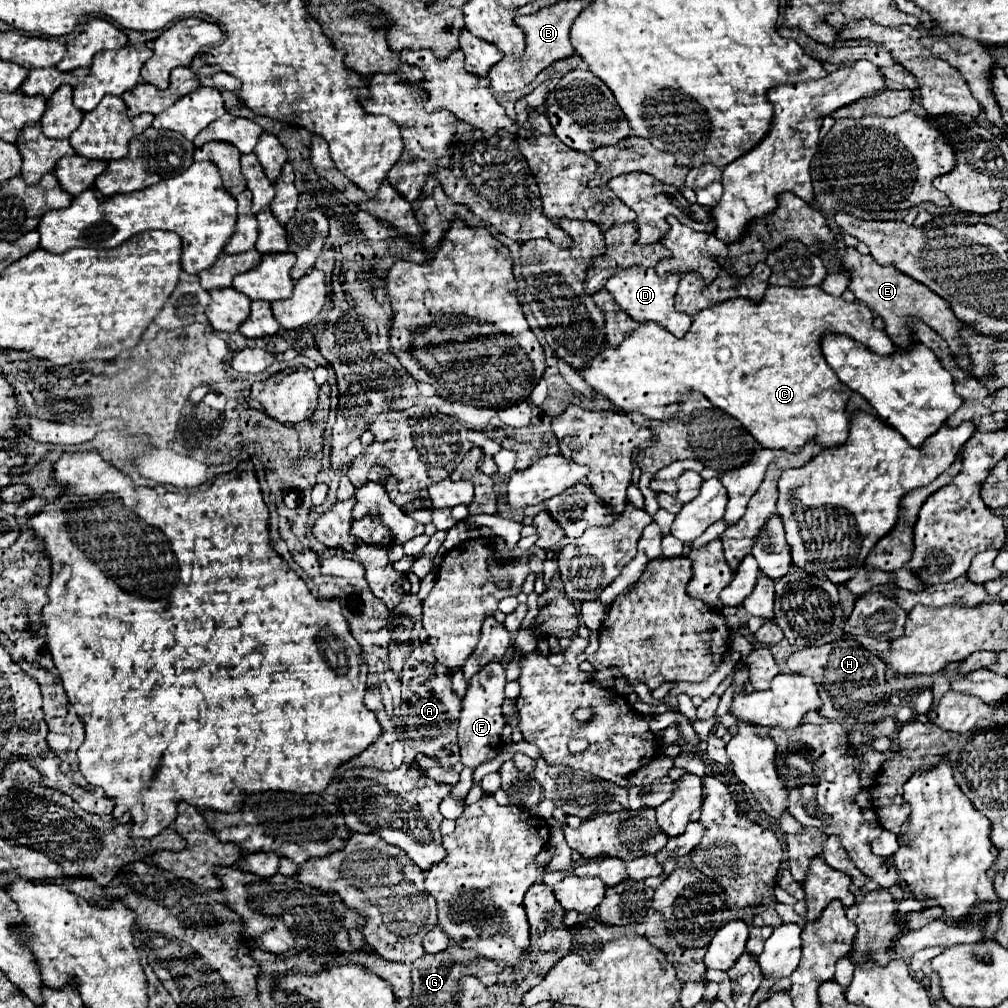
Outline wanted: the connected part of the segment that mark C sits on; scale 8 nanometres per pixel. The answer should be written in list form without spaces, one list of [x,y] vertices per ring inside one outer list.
[[[770,287],[758,305],[752,305],[746,299],[734,299],[704,309],[694,317],[684,339],[676,339],[656,323],[644,323],[628,335],[620,347],[604,343],[604,351],[584,367],[580,375],[592,389],[610,399],[624,413],[636,411],[646,417],[666,421],[676,415],[678,409],[674,407],[688,393],[698,391],[718,409],[736,417],[766,449],[800,453],[800,447],[808,441],[814,441],[818,449],[830,449],[848,439],[848,417],[838,413],[844,413],[852,391],[838,381],[836,373],[826,363],[820,347],[822,335],[846,335],[878,355],[892,353],[892,339],[884,331],[876,329],[872,321],[874,315],[864,303],[846,303],[842,297],[832,297],[820,287]]]

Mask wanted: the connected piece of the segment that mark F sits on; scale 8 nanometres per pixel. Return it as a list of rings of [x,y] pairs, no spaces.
[[[492,661],[486,665],[480,673],[476,673],[468,685],[468,693],[462,701],[462,713],[458,721],[458,743],[460,743],[460,755],[462,763],[470,769],[476,769],[478,765],[492,761],[500,749],[502,749],[502,729],[506,725],[502,715],[502,701],[504,701],[504,663]]]

